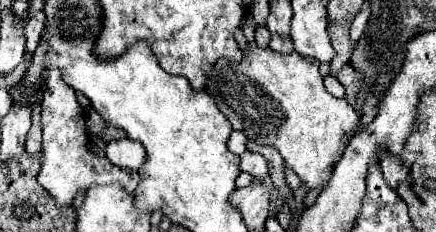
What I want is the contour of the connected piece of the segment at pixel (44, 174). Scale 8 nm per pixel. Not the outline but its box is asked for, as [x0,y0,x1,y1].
[39,70,139,206]

